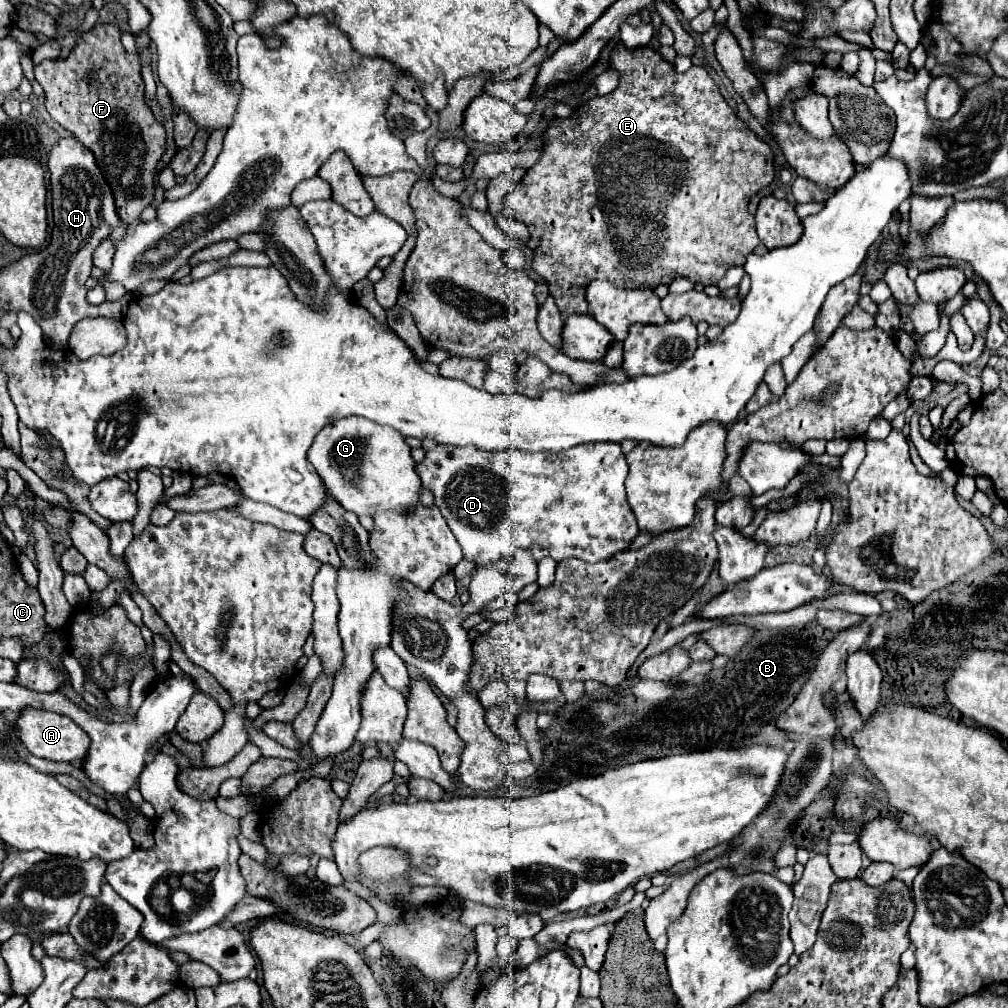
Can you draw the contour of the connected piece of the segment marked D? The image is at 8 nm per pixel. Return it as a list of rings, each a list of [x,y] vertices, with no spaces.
[[[597,441],[552,452],[535,451],[533,455],[529,451],[511,449],[485,453],[471,445],[437,445],[427,451],[425,459],[417,463],[415,469],[423,481],[423,487],[435,495],[435,505],[463,547],[465,559],[471,559],[477,565],[509,559],[517,549],[531,549],[537,561],[549,555],[557,563],[569,557],[597,563],[601,559],[609,559],[617,551],[629,549],[633,539],[639,535],[639,529],[625,497],[625,477],[629,473],[629,465],[621,445],[615,441]]]

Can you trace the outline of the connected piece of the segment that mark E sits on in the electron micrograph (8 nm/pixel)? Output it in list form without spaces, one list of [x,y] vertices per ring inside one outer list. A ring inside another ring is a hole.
[[[609,57],[609,67],[619,73],[619,85],[615,91],[611,91],[605,97],[593,97],[585,101],[571,117],[559,119],[555,117],[545,131],[541,133],[541,157],[537,163],[527,169],[525,177],[515,185],[515,189],[505,197],[503,213],[509,219],[521,221],[527,225],[531,237],[539,237],[541,245],[535,249],[533,269],[549,283],[549,293],[555,297],[557,307],[563,315],[573,313],[587,313],[587,299],[585,299],[585,287],[595,279],[611,281],[615,287],[621,289],[655,289],[657,285],[665,283],[669,285],[675,277],[687,277],[693,283],[703,285],[717,285],[725,271],[733,265],[743,265],[747,253],[751,253],[759,245],[755,219],[749,215],[747,205],[749,199],[767,187],[773,177],[773,153],[765,141],[761,141],[743,121],[737,119],[735,111],[727,105],[723,95],[719,93],[717,83],[711,79],[705,67],[693,65],[687,73],[679,75],[675,73],[675,67],[661,57]]]

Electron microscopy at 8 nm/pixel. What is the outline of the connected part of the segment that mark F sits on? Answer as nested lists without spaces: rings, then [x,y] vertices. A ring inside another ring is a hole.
[[[117,19],[109,23],[97,23],[89,33],[79,37],[67,59],[45,59],[43,63],[39,63],[35,67],[35,79],[45,91],[45,109],[49,111],[49,115],[93,151],[97,165],[101,167],[101,173],[113,191],[121,223],[135,227],[141,223],[141,211],[149,207],[155,197],[155,167],[165,149],[165,129],[155,119],[153,111],[143,103],[145,85],[141,77],[141,63],[137,55],[125,51],[121,33],[123,31]],[[89,71],[95,71],[97,83],[87,83],[83,79]]]

